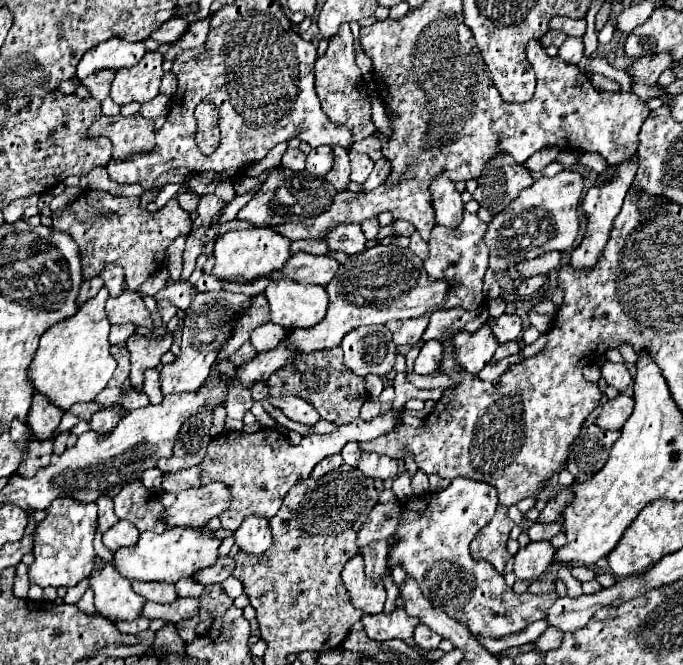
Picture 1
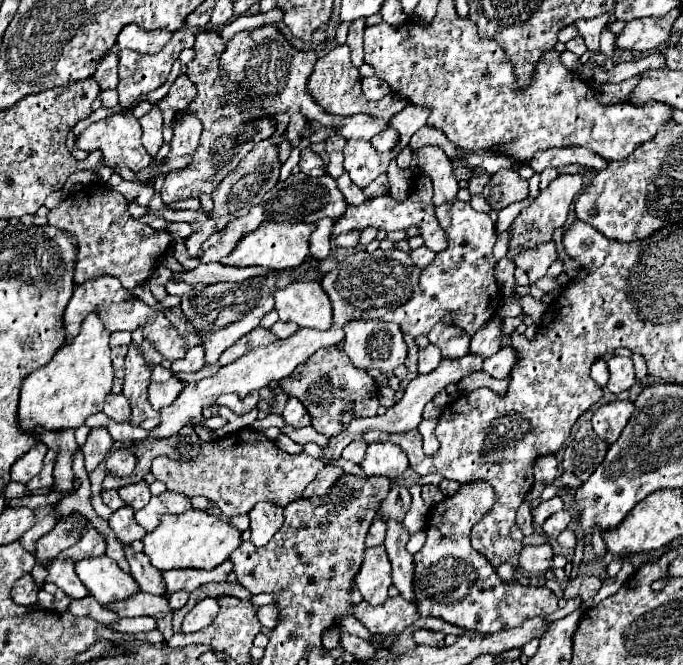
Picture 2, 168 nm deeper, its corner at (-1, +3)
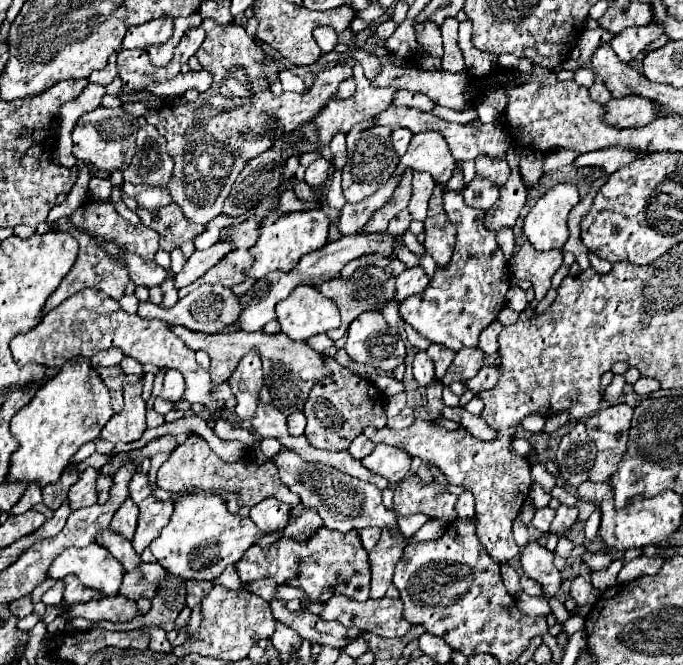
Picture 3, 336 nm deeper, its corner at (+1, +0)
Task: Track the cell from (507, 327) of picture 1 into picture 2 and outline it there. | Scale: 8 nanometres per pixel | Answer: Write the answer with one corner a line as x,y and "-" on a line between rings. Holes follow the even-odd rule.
495,316
485,326
481,326
481,330
477,330
477,334
471,338
469,352
481,358
489,358
499,348
501,348
501,328
499,328
499,316

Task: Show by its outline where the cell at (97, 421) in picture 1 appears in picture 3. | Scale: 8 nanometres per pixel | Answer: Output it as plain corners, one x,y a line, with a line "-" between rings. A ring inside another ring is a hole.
89,467
89,469
85,469
79,475
79,481
75,485
71,485
71,489
69,489
69,501
71,501
71,509
73,511
97,503
95,481
97,481
97,471
93,467

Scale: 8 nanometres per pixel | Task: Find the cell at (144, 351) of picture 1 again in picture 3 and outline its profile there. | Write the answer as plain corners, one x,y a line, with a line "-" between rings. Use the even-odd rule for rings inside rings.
125,375
123,395
125,407
115,413
101,429
101,439
111,443
131,443
141,439
145,431
145,401
141,399
143,379
139,375

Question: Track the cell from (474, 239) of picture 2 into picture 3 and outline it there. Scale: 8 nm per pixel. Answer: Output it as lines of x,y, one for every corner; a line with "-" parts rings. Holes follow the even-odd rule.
455,191
443,193
443,207
451,225
457,229
453,257
449,265
437,267
423,293
411,295
399,305
399,315
421,337
459,351
463,347
479,345
481,331
491,325
505,307
505,293
511,283
507,261
495,241
495,233
483,225
485,211
467,207
461,193

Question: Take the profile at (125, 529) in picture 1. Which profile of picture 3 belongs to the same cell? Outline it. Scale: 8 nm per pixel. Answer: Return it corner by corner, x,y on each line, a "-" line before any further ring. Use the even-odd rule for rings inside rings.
127,499
127,501
117,509
117,513
115,513
115,517
113,517
109,529
113,529
115,533
123,535
123,537
129,539
129,541
133,539
133,533
135,533
135,529
137,529
137,505
135,505
131,499

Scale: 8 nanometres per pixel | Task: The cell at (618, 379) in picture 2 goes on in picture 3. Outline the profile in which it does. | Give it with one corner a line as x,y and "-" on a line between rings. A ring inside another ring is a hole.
615,375
613,381
607,385
607,389
605,389
605,393
603,393
605,401
609,401
611,405
617,403
619,397
621,397
621,393
623,393
623,387
625,387
625,379
623,379
623,375

